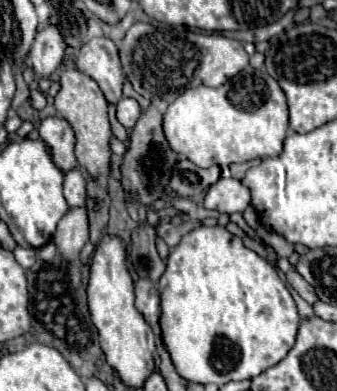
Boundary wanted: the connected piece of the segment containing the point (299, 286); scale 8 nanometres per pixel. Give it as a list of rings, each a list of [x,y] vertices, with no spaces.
[[[290,271],[290,273],[286,273],[286,277],[288,277],[290,285],[294,287],[294,291],[296,291],[304,301],[308,301],[310,305],[314,305],[314,303],[318,301],[318,297],[316,297],[312,285],[310,285],[298,271]]]

